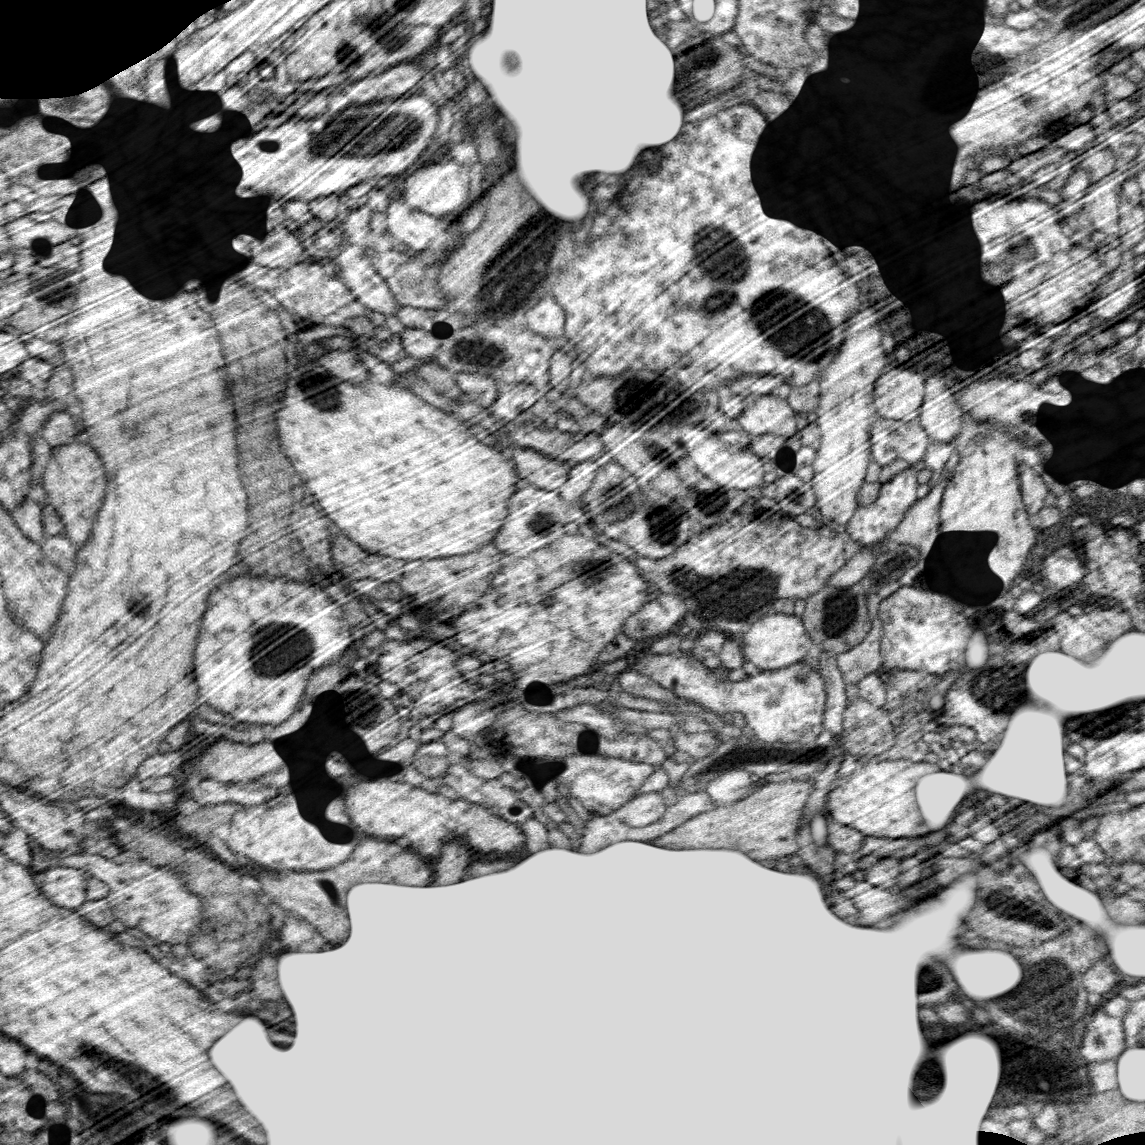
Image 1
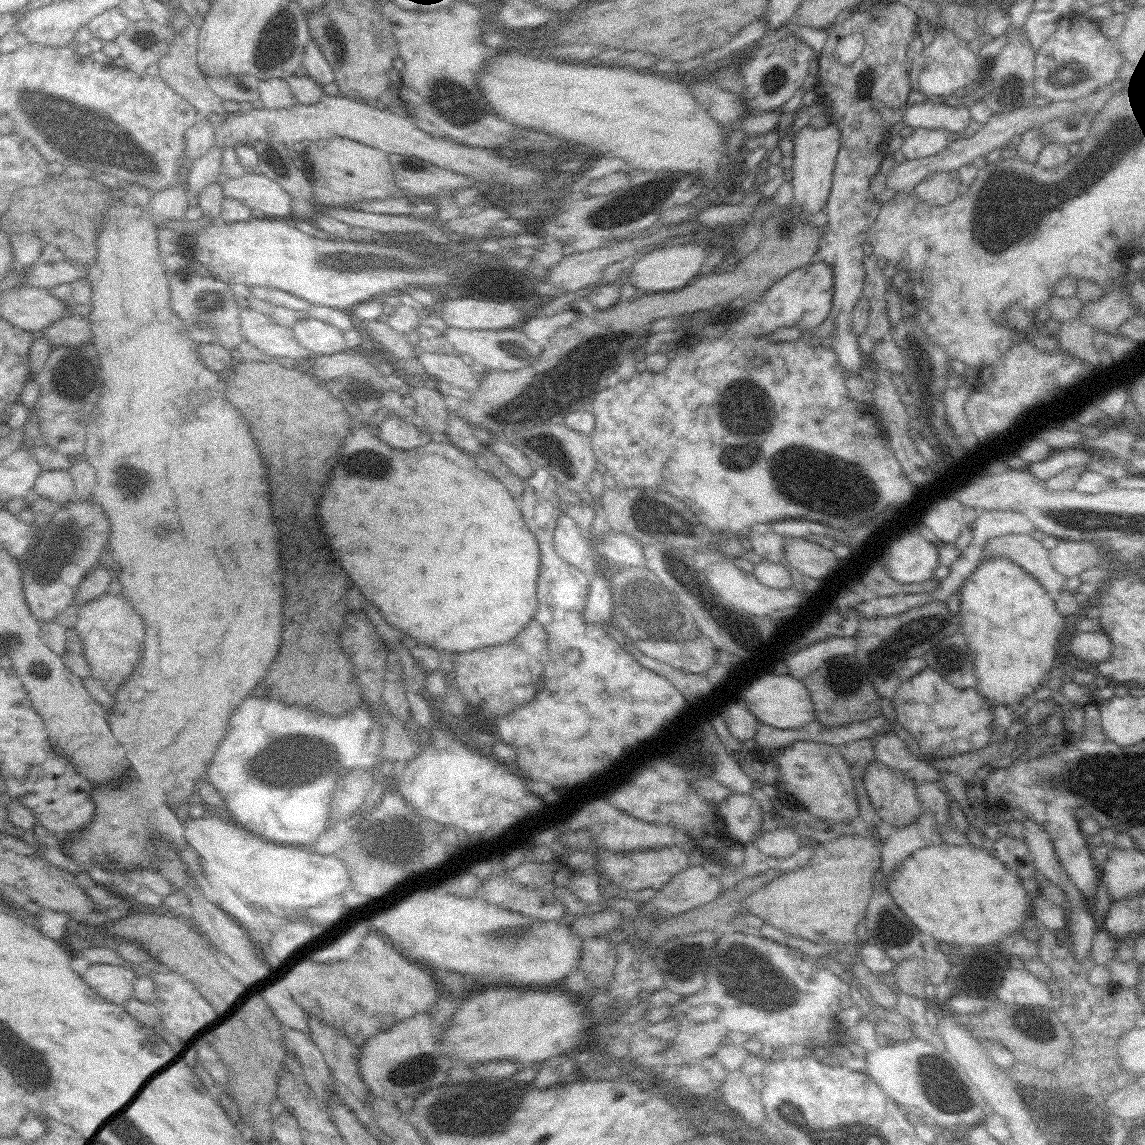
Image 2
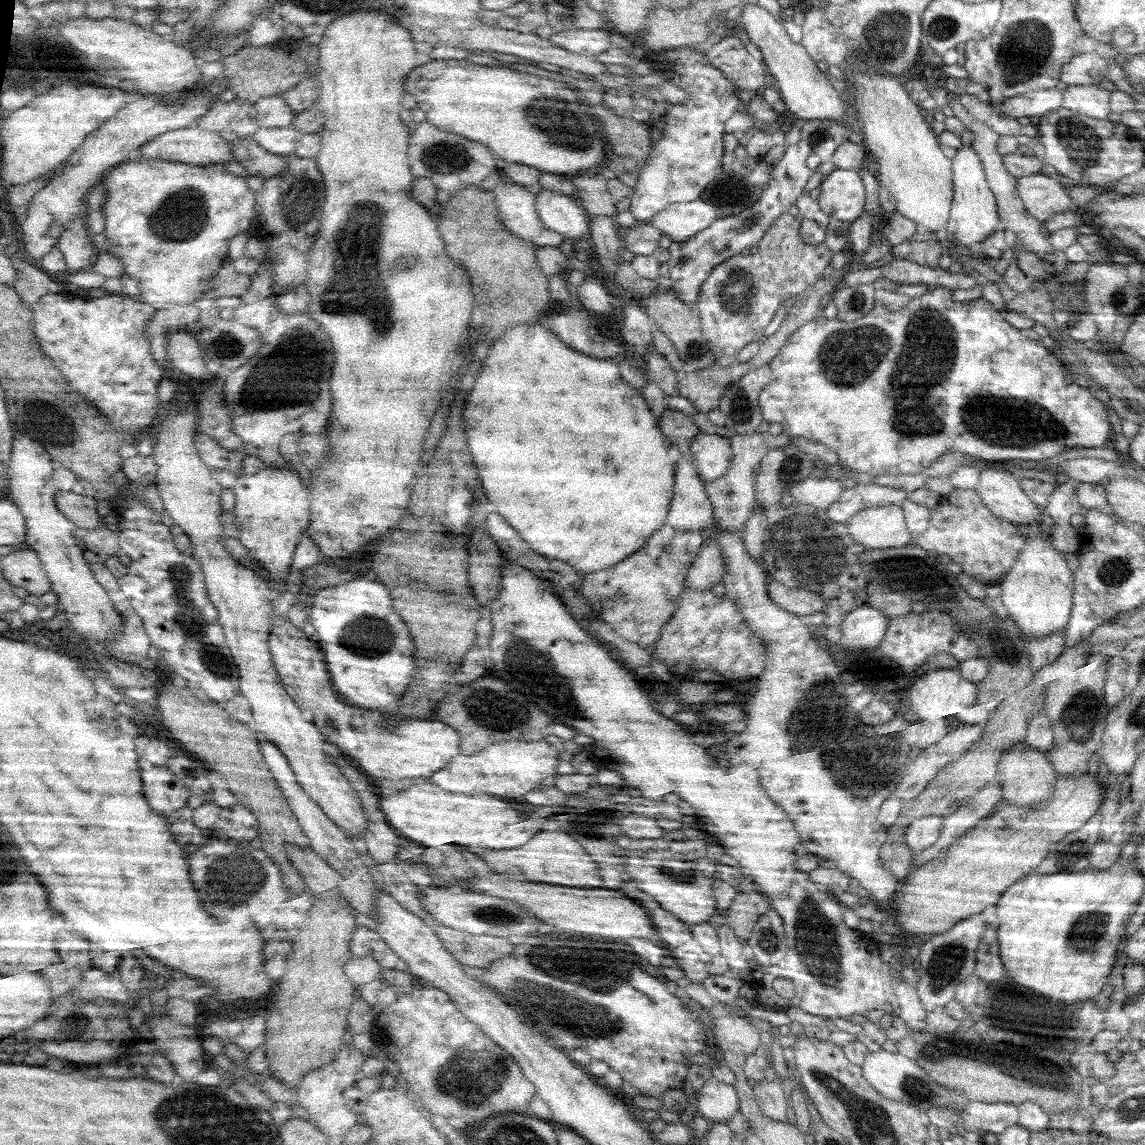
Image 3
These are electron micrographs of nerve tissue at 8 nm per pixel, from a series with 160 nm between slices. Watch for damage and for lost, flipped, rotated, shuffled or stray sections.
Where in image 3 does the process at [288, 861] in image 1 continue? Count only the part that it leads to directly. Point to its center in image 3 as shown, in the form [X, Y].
[454, 824]

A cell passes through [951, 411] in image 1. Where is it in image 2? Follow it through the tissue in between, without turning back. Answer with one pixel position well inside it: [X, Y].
[945, 519]

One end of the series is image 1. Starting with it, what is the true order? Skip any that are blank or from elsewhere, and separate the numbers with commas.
1, 2, 3

